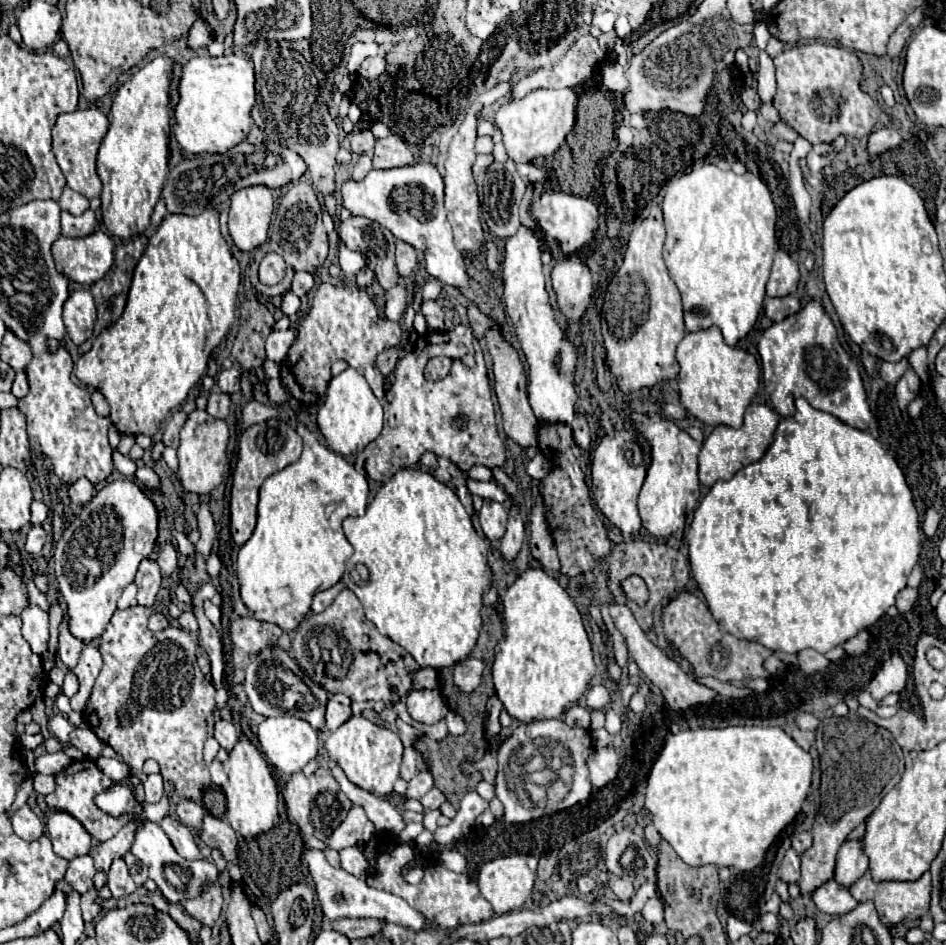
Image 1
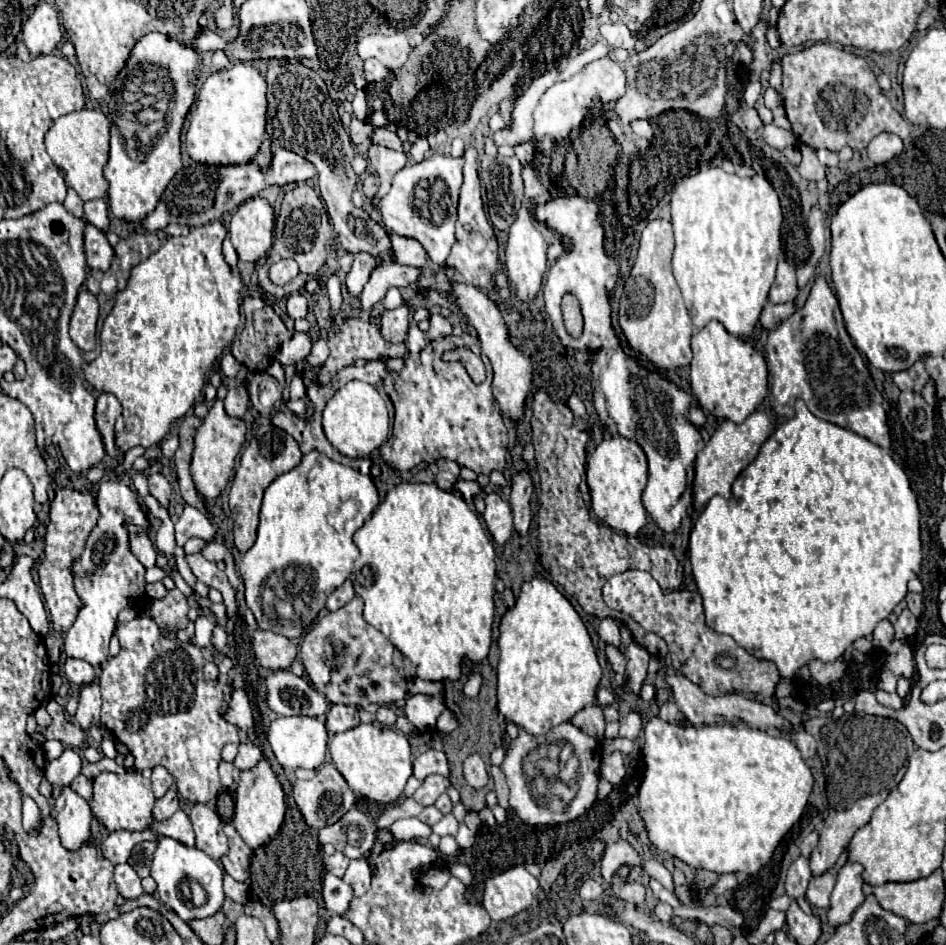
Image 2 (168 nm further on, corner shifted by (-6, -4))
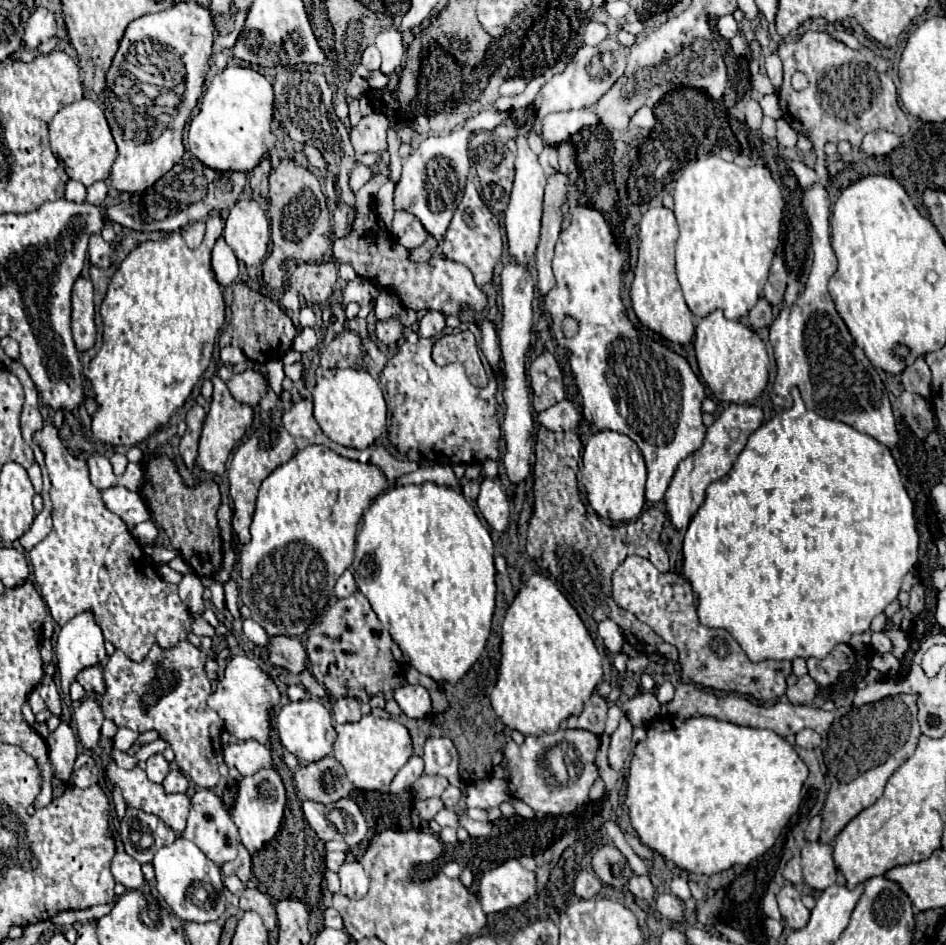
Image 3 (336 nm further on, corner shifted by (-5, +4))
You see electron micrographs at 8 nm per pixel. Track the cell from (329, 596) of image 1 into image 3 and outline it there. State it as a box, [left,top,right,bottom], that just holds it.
[334,570,356,598]

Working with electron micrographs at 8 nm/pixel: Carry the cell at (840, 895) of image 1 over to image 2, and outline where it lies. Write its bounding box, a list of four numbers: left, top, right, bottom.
[807,872,835,908]

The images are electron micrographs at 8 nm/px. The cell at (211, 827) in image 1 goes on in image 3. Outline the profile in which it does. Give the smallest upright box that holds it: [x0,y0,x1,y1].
[222,844,252,882]

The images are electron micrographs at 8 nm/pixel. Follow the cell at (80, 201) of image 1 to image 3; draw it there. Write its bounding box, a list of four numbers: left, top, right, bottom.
[64,180,86,202]

